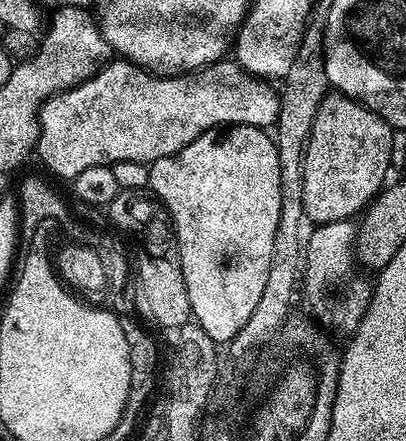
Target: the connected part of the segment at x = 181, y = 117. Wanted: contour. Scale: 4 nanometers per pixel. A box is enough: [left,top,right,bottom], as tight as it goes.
[34,58,280,182]

